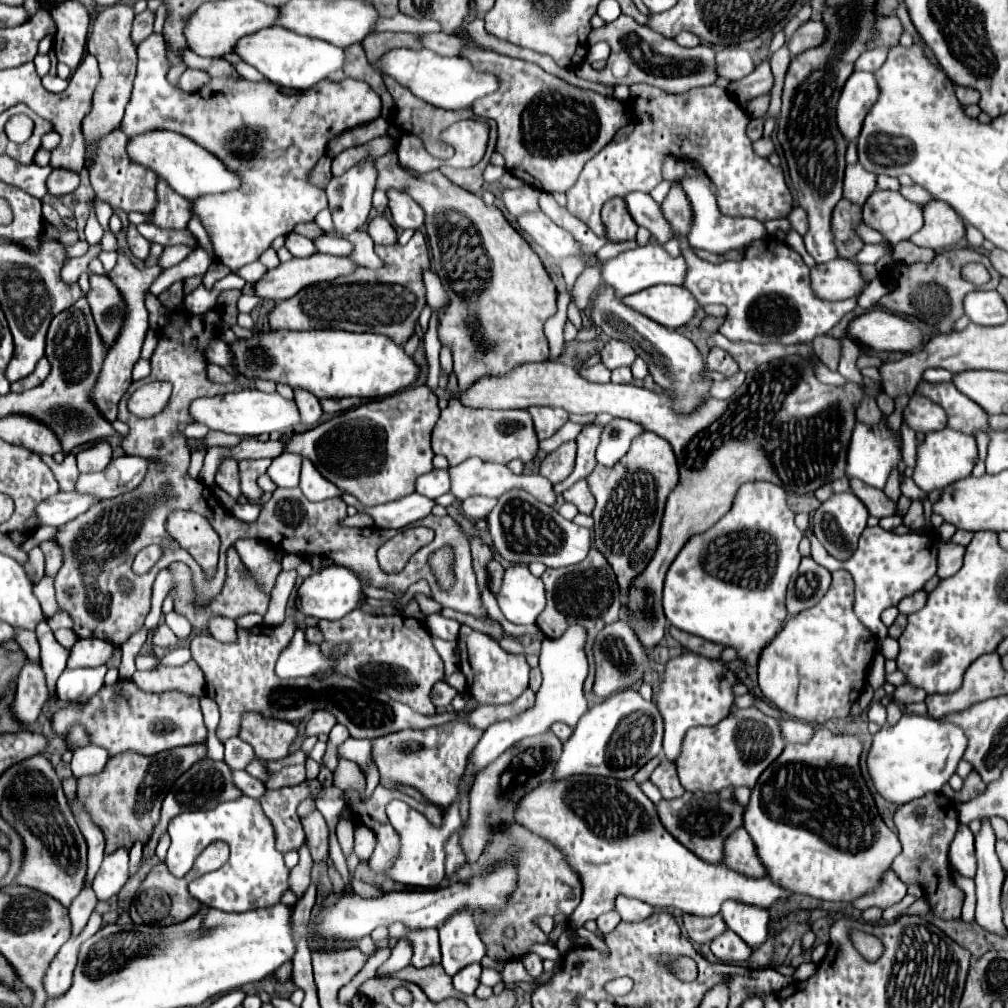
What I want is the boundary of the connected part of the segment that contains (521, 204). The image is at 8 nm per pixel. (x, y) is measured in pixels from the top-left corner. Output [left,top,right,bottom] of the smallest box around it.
[502,185,542,217]

